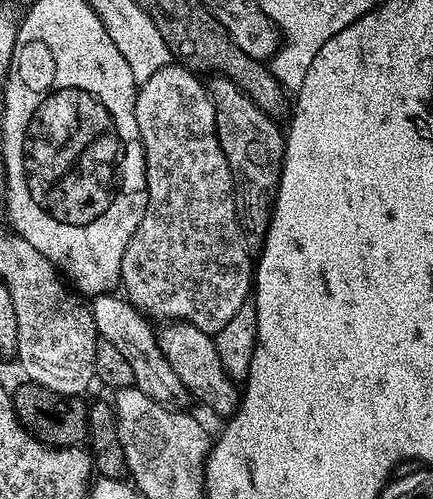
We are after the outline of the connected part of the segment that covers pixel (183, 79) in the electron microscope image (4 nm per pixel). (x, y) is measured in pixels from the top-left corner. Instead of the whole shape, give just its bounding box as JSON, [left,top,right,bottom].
[120,63,254,334]

